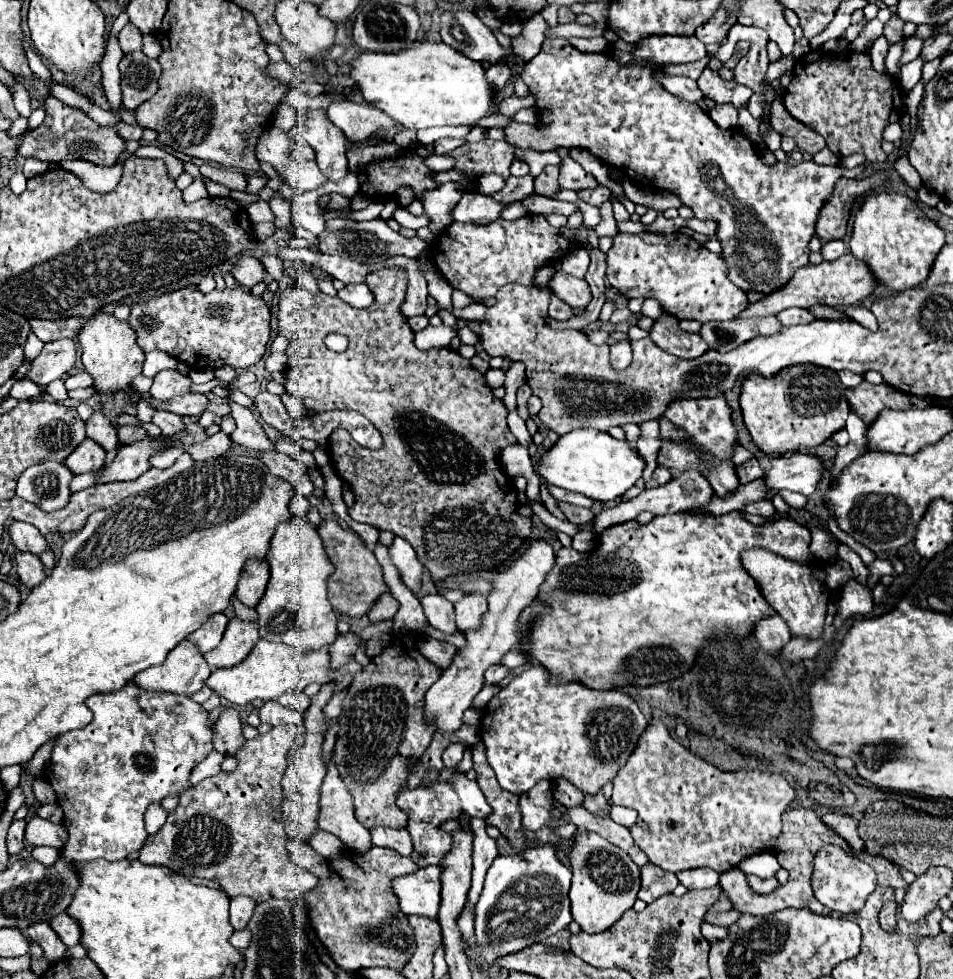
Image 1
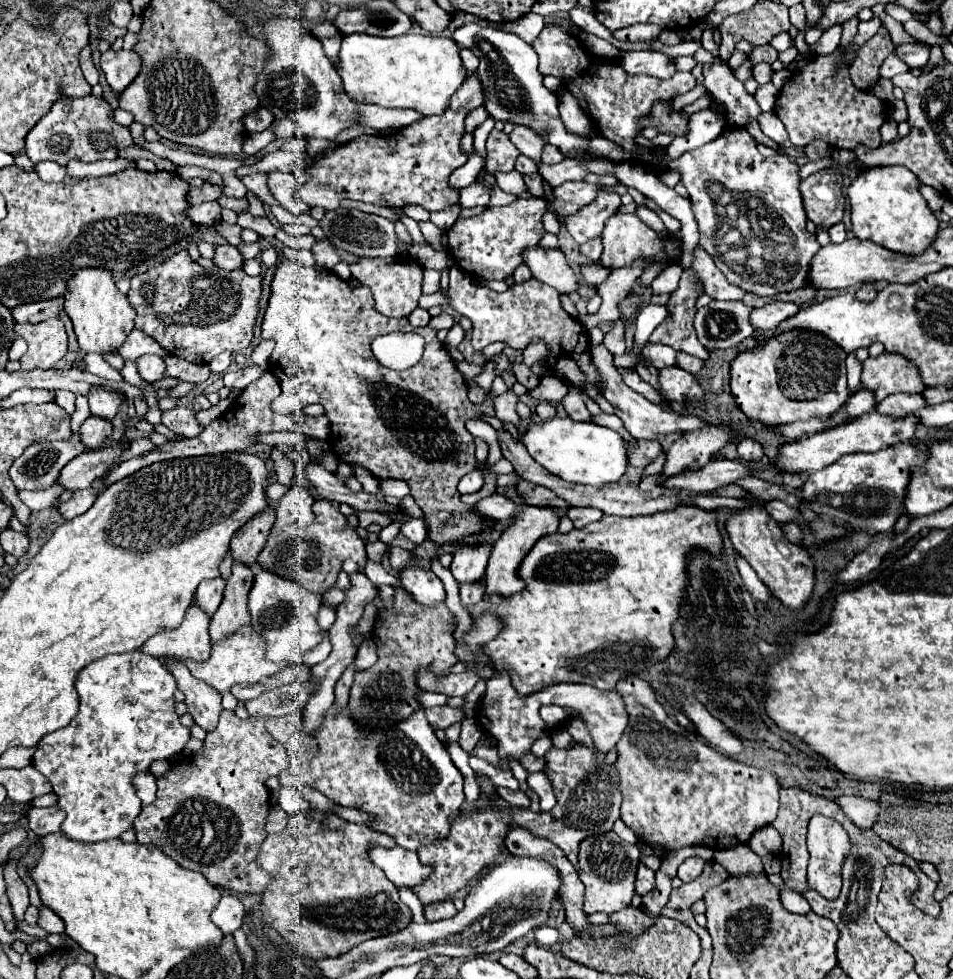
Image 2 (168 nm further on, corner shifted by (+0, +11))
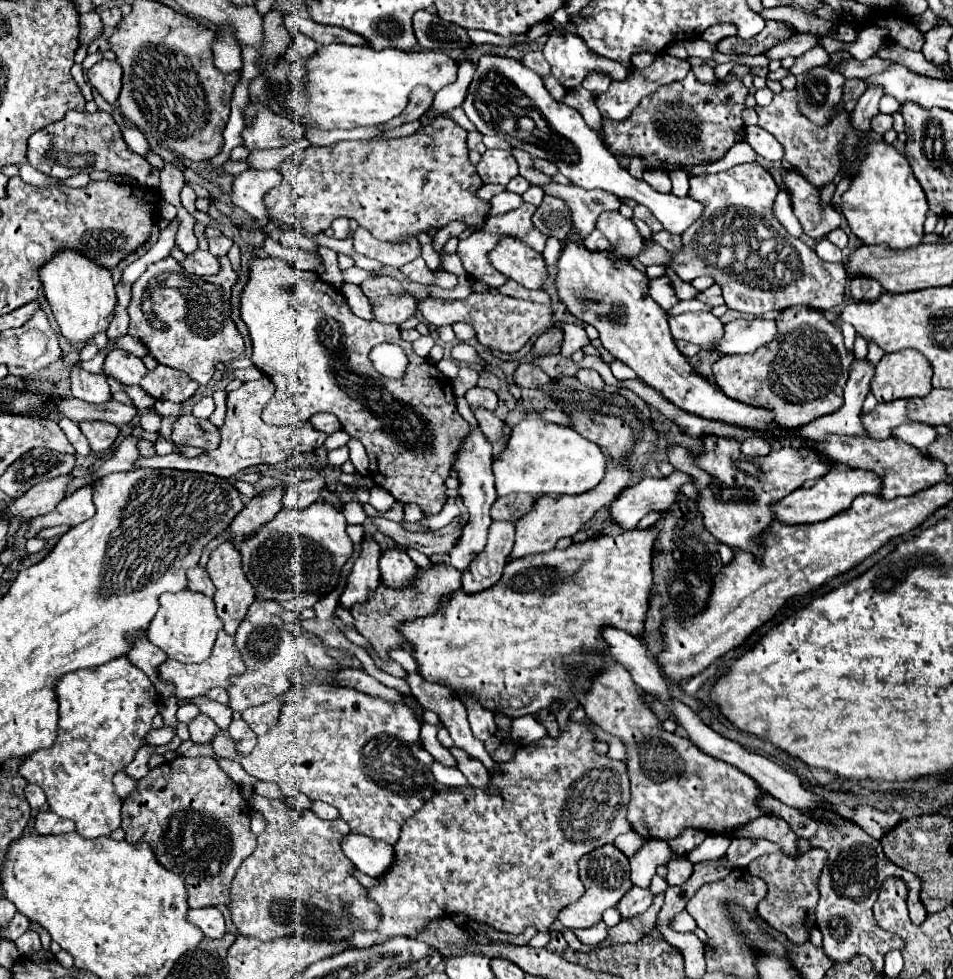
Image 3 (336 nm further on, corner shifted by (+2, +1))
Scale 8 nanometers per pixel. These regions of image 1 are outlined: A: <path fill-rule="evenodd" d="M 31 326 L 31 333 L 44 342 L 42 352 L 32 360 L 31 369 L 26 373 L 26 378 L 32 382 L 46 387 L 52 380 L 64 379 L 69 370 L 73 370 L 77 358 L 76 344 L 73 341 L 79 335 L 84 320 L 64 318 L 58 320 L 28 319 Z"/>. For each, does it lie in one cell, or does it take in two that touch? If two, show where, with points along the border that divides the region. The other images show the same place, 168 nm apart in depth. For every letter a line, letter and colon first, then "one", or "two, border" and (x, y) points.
A: two, border (72, 339), (61, 338), (44, 343)

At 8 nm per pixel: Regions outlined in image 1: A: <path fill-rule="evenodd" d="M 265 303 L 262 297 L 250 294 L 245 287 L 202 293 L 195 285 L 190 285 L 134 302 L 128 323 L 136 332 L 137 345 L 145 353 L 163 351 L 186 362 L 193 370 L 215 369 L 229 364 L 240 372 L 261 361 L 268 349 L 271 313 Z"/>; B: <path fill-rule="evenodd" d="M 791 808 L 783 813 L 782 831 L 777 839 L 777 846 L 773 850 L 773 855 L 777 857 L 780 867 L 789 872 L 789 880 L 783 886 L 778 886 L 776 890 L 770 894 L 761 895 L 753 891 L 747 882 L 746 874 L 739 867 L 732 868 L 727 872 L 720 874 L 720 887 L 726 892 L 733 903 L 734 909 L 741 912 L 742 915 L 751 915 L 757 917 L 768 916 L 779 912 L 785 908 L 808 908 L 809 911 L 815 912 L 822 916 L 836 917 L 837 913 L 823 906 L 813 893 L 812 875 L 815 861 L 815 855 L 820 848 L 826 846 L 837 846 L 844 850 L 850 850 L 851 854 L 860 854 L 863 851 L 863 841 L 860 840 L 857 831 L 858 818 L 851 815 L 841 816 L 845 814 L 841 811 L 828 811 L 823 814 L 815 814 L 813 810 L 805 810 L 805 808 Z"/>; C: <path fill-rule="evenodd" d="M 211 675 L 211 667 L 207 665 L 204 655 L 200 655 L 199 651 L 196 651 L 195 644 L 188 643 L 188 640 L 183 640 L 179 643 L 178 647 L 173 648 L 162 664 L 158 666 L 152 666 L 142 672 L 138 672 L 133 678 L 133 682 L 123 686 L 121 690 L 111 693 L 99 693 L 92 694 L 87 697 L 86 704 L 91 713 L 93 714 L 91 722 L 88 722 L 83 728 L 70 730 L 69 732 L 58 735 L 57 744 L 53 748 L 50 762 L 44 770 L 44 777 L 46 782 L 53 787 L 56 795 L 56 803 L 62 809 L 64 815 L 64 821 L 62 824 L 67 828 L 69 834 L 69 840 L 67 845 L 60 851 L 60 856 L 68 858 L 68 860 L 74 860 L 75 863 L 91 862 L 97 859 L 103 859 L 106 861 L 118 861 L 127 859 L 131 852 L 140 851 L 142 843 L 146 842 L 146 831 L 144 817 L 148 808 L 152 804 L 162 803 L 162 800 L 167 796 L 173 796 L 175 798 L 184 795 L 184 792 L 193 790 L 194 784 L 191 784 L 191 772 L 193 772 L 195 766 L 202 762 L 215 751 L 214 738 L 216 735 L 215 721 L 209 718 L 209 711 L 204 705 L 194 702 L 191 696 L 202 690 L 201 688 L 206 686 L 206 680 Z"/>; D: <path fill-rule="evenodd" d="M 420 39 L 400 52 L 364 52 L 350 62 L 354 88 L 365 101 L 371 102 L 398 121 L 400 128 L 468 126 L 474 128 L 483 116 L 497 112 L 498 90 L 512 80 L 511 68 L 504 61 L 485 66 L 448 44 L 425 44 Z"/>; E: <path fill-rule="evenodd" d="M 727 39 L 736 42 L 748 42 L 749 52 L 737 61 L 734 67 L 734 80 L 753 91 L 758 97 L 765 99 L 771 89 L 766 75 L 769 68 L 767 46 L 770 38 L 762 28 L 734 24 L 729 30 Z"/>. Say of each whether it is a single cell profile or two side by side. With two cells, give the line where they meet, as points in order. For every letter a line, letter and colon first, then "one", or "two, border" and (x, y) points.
A: one
B: two, border (821, 814), (820, 819), (850, 849)
C: two, border (132, 682), (146, 691), (165, 692), (189, 697)
D: two, border (485, 66), (486, 77), (498, 89)
E: one

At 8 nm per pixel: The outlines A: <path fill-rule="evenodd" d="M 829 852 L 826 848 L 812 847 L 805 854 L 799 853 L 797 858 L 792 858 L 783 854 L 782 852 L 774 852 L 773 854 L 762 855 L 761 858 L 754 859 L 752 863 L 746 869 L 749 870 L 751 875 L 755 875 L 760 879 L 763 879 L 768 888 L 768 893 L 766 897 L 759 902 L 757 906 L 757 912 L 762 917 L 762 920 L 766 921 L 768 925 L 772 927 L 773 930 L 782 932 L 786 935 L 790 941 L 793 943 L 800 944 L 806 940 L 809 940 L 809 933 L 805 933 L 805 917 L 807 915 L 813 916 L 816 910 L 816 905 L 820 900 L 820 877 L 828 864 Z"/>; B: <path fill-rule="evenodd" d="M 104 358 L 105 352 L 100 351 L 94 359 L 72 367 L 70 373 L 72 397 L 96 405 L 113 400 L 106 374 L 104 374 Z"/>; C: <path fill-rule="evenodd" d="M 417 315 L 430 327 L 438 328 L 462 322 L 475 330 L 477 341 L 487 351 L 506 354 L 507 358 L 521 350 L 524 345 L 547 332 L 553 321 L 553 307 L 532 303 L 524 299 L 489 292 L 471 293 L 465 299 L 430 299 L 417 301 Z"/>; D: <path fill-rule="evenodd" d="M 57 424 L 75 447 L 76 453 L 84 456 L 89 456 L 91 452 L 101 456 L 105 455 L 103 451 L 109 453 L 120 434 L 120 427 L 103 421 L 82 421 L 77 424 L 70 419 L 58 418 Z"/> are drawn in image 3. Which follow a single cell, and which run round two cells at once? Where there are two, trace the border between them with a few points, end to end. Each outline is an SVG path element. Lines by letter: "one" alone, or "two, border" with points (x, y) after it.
A: one
B: two, border (81, 364), (88, 372), (103, 372)
C: one
D: two, border (78, 423), (78, 428), (92, 451)

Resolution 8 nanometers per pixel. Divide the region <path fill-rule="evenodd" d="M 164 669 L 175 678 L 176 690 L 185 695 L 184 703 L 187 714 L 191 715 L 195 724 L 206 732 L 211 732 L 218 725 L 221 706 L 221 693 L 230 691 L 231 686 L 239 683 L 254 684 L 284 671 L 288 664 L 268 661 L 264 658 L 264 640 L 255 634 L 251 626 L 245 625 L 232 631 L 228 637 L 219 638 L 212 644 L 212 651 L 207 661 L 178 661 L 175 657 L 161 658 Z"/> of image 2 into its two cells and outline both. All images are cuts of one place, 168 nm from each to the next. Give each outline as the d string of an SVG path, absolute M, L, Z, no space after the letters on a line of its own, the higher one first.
M248 625L239 627L228 634L228 637L219 638L219 641L214 642L207 661L186 660L184 665L196 679L207 683L219 693L230 691L231 686L235 684L260 682L260 680L272 677L278 671L284 671L288 667L288 664L271 662L264 658L263 637L255 634L253 628Z
M175 657L161 658L160 662L172 678L175 678L176 690L185 694L187 714L191 715L195 724L204 731L214 730L219 722L219 714L224 709L221 706L221 693L196 679L184 662L178 661Z

